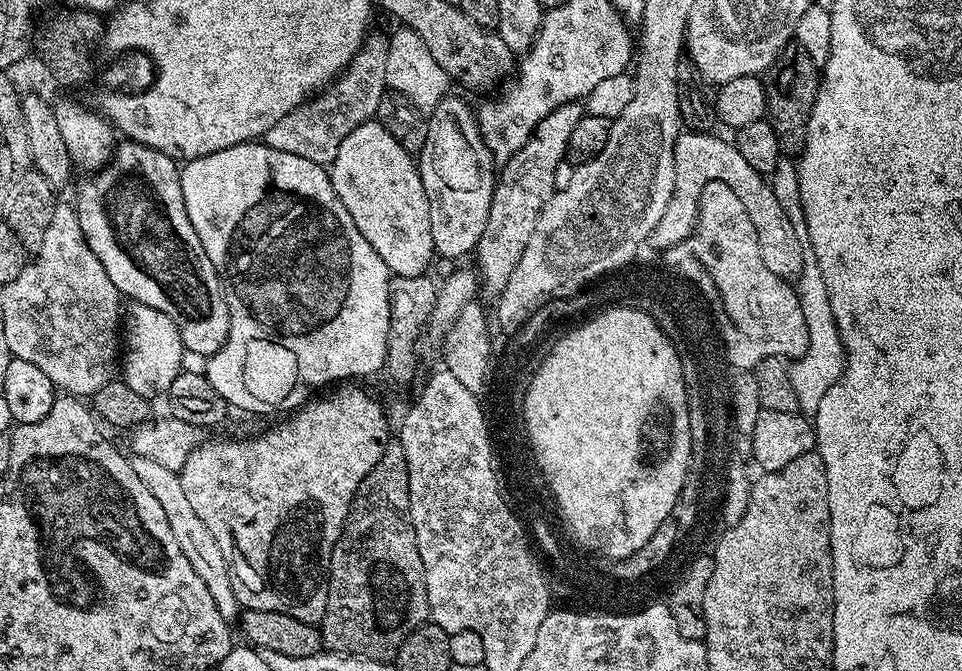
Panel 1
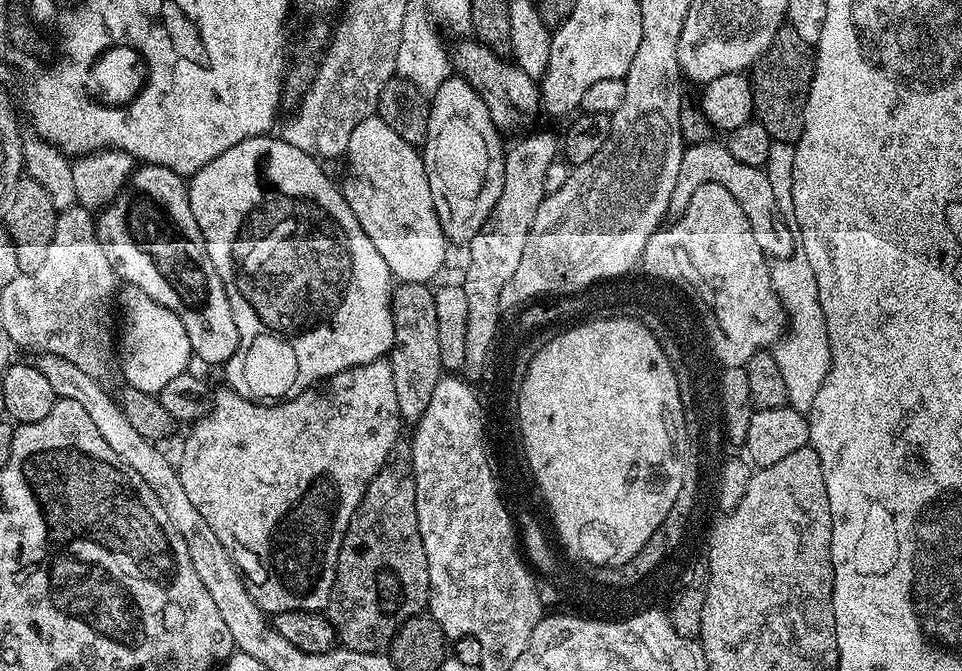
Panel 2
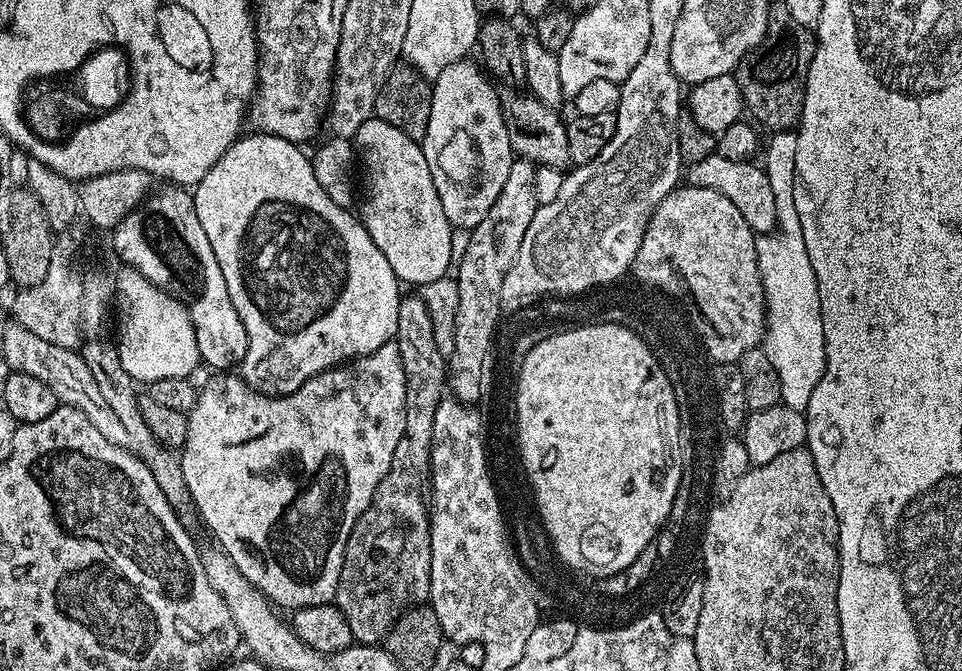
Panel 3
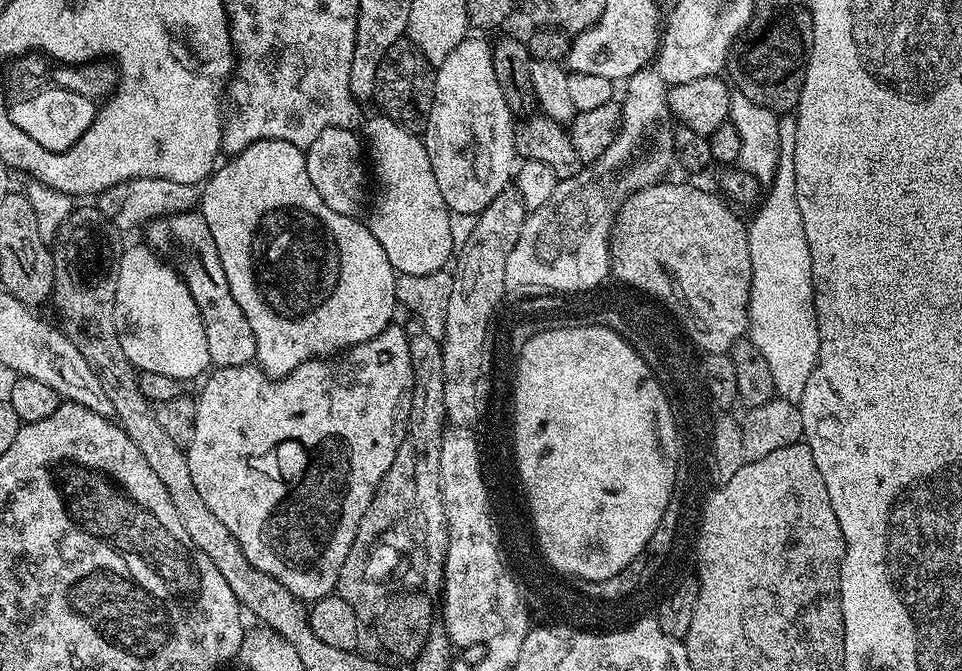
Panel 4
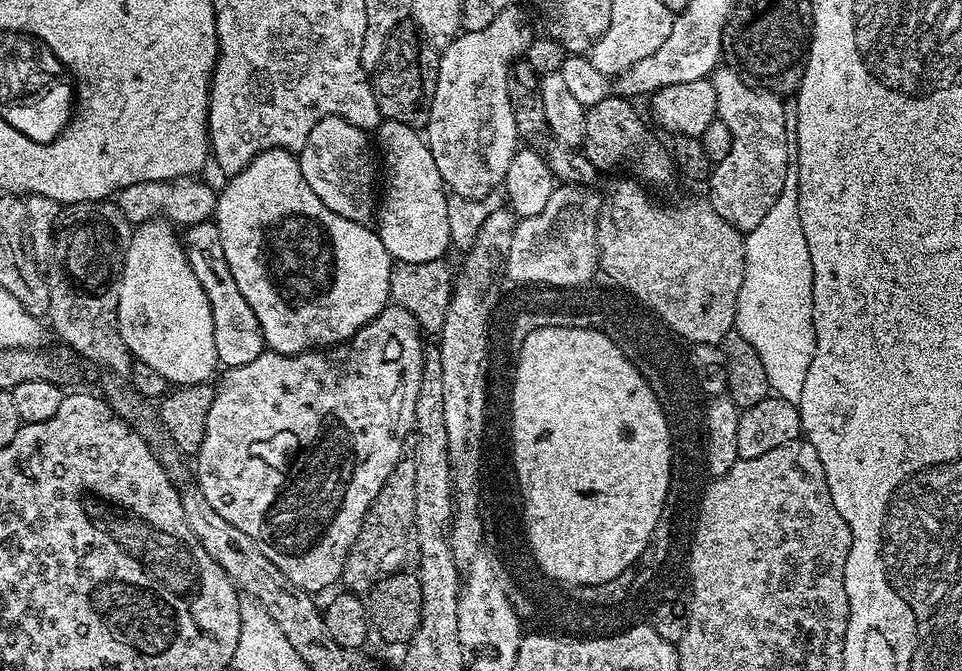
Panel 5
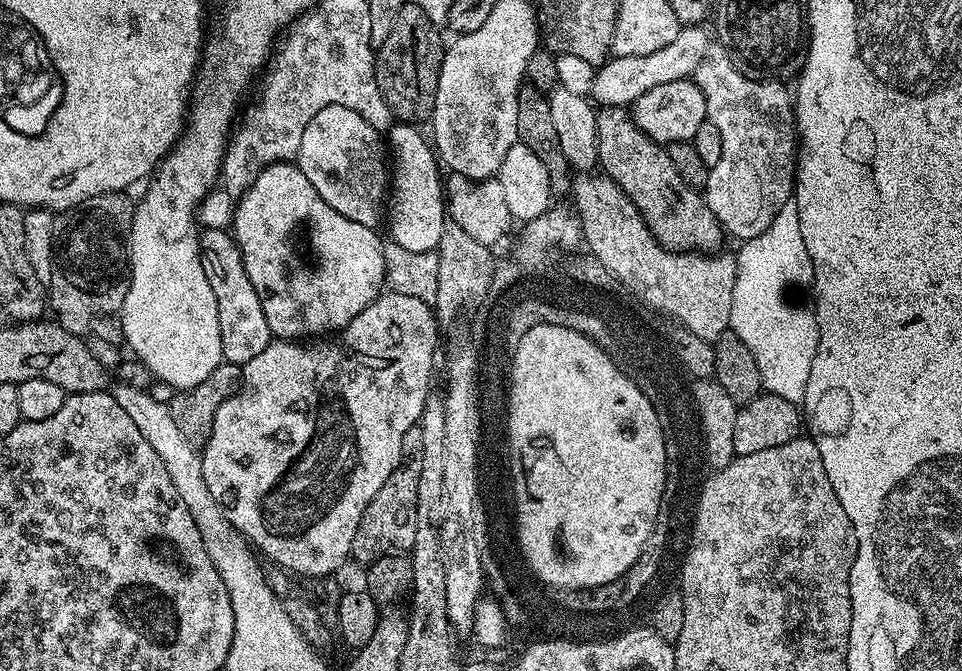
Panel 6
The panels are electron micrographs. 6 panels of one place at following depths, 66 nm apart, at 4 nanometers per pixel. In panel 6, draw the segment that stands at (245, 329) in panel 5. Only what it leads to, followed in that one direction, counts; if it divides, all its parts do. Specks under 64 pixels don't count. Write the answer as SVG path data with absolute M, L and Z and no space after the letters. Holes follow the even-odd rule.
M204 228L200 233L200 261L210 290L218 298L218 326L222 330L222 354L229 364L244 365L257 354L262 354L274 337L262 312L262 302L246 274L240 248L228 230Z

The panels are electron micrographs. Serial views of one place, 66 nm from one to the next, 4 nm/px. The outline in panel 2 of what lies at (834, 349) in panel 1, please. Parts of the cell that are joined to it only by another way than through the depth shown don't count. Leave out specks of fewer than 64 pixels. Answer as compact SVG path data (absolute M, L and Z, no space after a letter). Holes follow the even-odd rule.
M802 254L787 256L785 260L775 261L771 265L772 281L780 301L784 303L784 313L788 316L788 326L779 344L775 345L774 355L778 362L778 371L786 382L787 407L808 413L814 406L814 398L818 398L818 390L822 390L822 382L826 382L826 374L832 361L830 338L826 334L826 318L822 314L822 302L818 302L818 281L814 279L814 270L810 262Z

